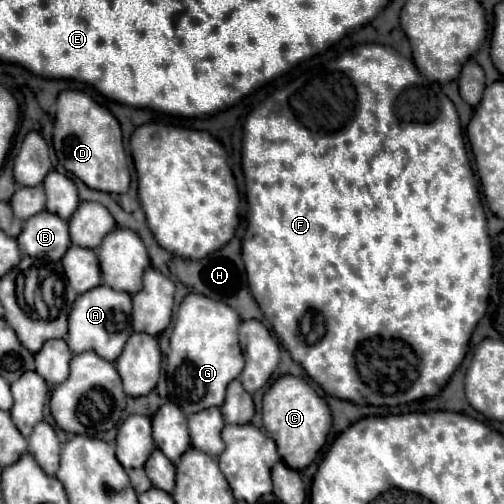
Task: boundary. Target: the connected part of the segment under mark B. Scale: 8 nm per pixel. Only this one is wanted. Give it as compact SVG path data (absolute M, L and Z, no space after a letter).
M35 214L23 224L21 234L17 236L17 244L19 250L31 258L61 260L71 244L67 222L57 218L57 214Z

